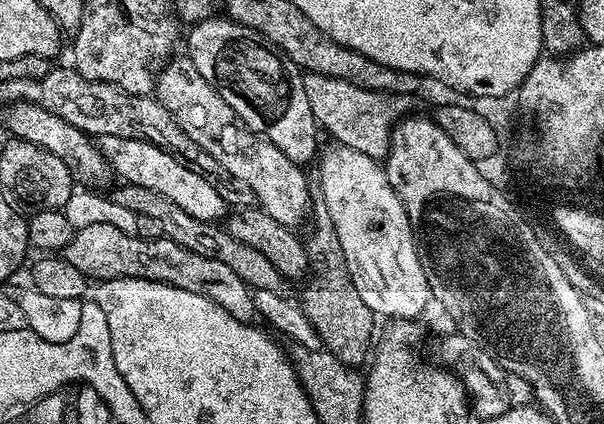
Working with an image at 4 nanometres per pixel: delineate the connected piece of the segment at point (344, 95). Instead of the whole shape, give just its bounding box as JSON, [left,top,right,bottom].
[303,72,414,161]

